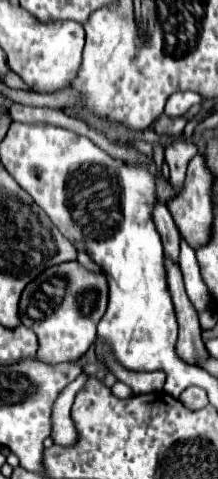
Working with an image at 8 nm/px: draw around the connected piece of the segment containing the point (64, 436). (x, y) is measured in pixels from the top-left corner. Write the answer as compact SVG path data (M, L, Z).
M82 373L80 377L76 377L66 389L64 393L60 393L60 397L54 403L54 413L52 413L52 437L54 443L58 445L72 445L76 441L76 429L72 425L70 419L70 407L74 403L74 397L80 389L84 389L88 381L88 375Z

